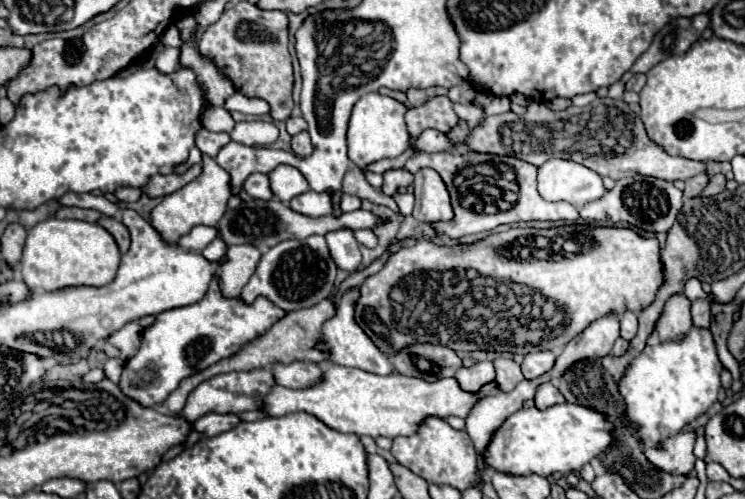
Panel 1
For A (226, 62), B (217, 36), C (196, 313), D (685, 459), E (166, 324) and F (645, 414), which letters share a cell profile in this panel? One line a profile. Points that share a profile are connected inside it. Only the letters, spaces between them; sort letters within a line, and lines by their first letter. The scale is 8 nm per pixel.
A B
C E
D
F

